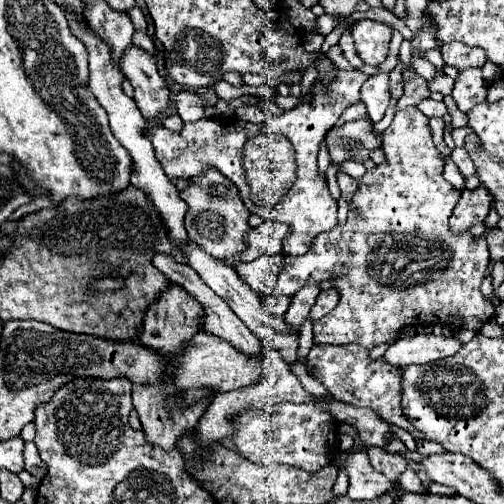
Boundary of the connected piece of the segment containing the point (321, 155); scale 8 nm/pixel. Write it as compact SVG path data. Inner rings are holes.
M322 141L318 151L318 170L319 170L319 174L323 178L326 178L326 170L330 164L331 164L331 159L329 156L326 143L325 141Z

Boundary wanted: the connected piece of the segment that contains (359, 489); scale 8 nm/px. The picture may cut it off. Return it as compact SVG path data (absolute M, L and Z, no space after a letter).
M365 449L357 451L339 451L337 467L343 469L349 477L349 491L351 499L375 499L389 491L395 483L377 473L367 457Z

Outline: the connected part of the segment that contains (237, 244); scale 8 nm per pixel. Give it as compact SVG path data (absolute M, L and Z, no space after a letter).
M209 169L207 173L193 177L191 187L181 193L181 199L189 205L185 217L185 229L195 243L207 249L207 253L227 261L227 257L233 259L247 249L245 239L251 229L247 223L251 213L245 209L235 185L227 177L223 177L217 169Z

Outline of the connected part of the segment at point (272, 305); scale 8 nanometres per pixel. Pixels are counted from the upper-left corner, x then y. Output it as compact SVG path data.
M269 295L267 299L263 299L263 307L275 315L275 317L283 317L285 311L289 309L291 297L283 297L283 295Z

